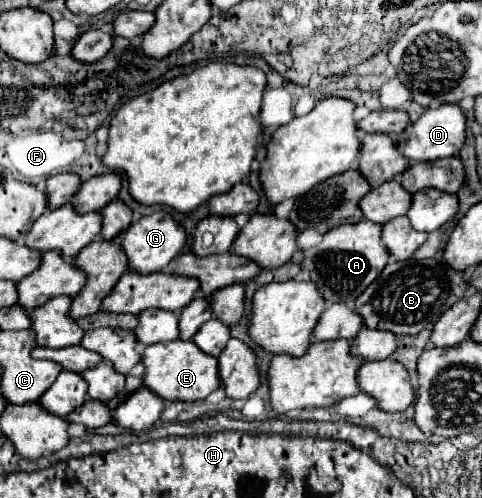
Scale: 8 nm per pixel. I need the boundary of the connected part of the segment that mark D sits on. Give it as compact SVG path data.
M446 103L438 109L428 109L416 123L412 123L400 137L398 147L410 161L434 161L458 155L466 141L466 115L454 103Z

